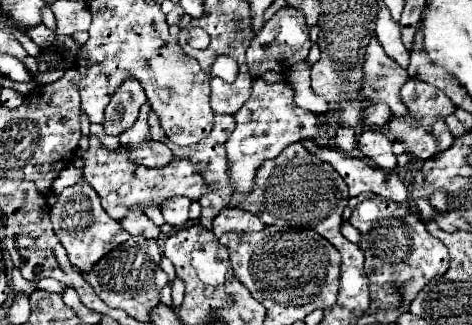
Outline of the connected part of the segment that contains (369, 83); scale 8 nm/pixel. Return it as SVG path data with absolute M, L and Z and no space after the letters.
M373 38L365 52L363 80L359 88L359 100L385 102L395 116L405 114L405 106L399 100L401 86L409 80L407 70L397 66L381 48L379 40Z

